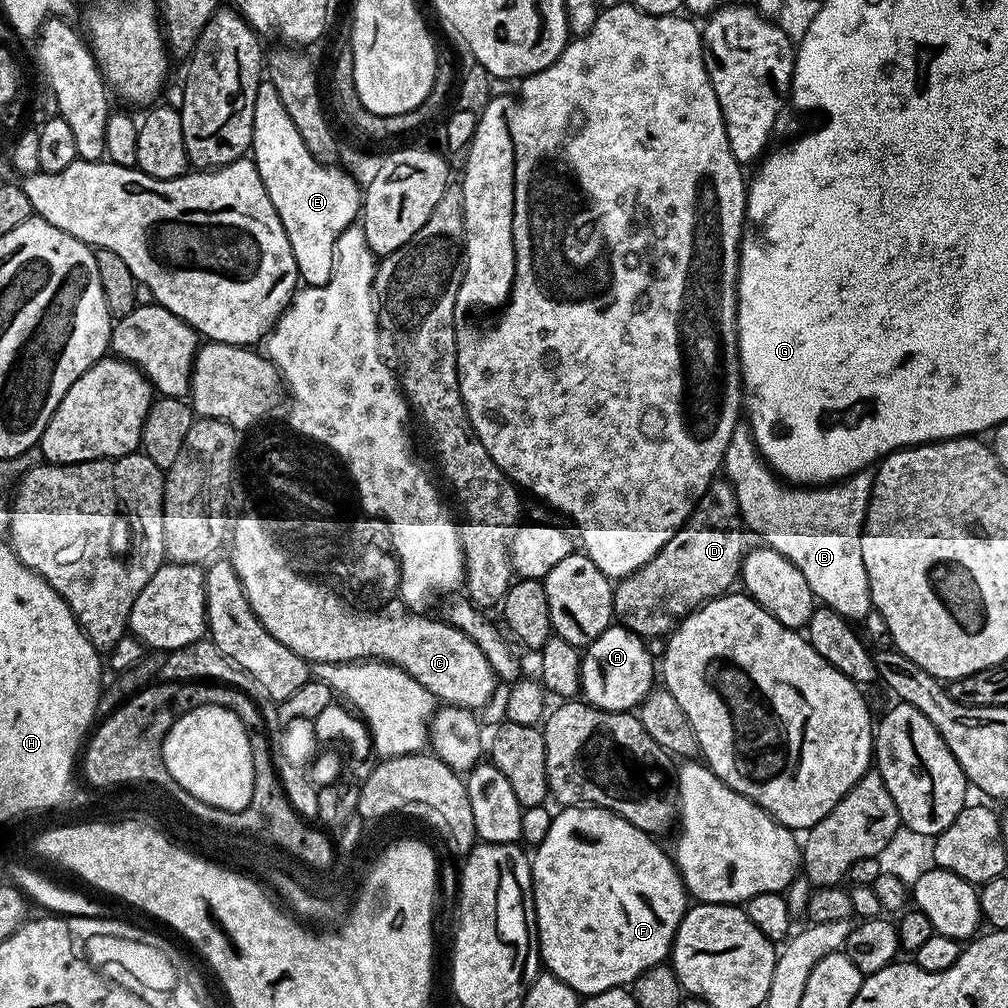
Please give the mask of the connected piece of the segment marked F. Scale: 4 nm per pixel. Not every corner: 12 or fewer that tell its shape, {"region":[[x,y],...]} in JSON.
{"region":[[568,806],[531,853],[543,967],[581,997],[669,959],[673,857]]}

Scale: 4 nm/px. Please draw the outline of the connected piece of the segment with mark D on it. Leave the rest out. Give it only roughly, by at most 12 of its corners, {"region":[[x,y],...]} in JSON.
{"region":[[713,480],[660,553],[615,585],[615,619],[667,637],[740,580],[746,529]]}

